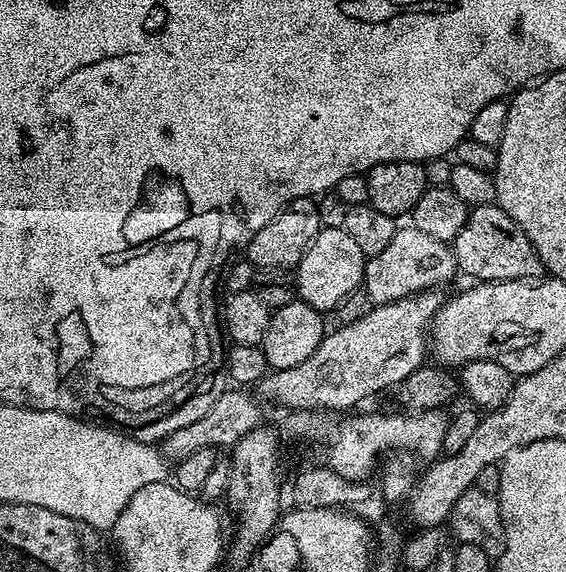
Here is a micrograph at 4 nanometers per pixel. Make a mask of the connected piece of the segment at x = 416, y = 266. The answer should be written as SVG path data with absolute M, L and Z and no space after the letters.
M400 227L394 239L390 239L390 244L379 255L365 260L362 288L370 295L373 306L389 305L415 293L441 287L457 273L456 255L449 242L433 239L431 235L411 227Z

